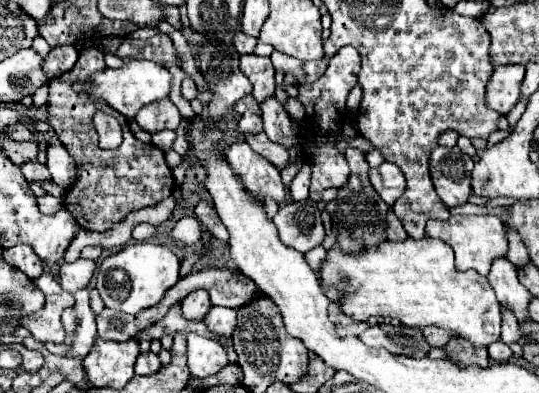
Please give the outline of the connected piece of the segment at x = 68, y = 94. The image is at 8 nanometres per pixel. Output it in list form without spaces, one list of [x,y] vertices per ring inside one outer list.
[[[84,48],[74,68],[66,72],[66,76],[60,76],[72,80],[68,84],[64,84],[66,80],[50,80],[48,96],[48,122],[78,164],[76,184],[68,190],[64,204],[68,212],[76,218],[76,222],[84,230],[92,232],[106,232],[112,228],[112,224],[122,222],[130,212],[154,206],[174,192],[174,176],[172,170],[166,166],[164,152],[154,144],[144,144],[136,140],[122,114],[112,114],[118,118],[124,130],[124,142],[120,144],[120,148],[102,150],[98,146],[98,136],[92,126],[92,112],[96,108],[106,108],[108,104],[96,102],[96,98],[88,92],[76,92],[72,84],[82,84],[86,82],[86,78],[102,70],[106,70],[104,52],[100,48]]]

